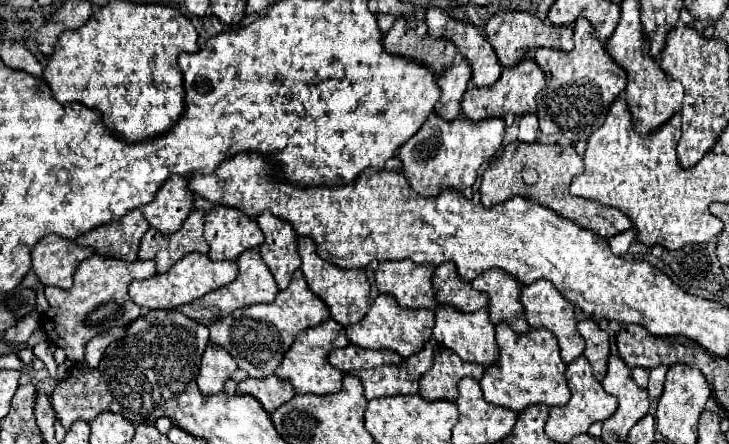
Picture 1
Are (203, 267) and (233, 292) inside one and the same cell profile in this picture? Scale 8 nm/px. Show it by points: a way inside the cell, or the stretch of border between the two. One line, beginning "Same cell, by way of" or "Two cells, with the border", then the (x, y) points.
Two cells, with the border (206, 295), (216, 289), (220, 289), (220, 287), (224, 287), (224, 285), (228, 285), (228, 283), (232, 283), (238, 276), (238, 271)

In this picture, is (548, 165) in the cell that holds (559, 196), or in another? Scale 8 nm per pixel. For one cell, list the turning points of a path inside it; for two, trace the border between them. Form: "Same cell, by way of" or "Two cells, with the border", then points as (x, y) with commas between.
Same cell, by way of (555, 181)

